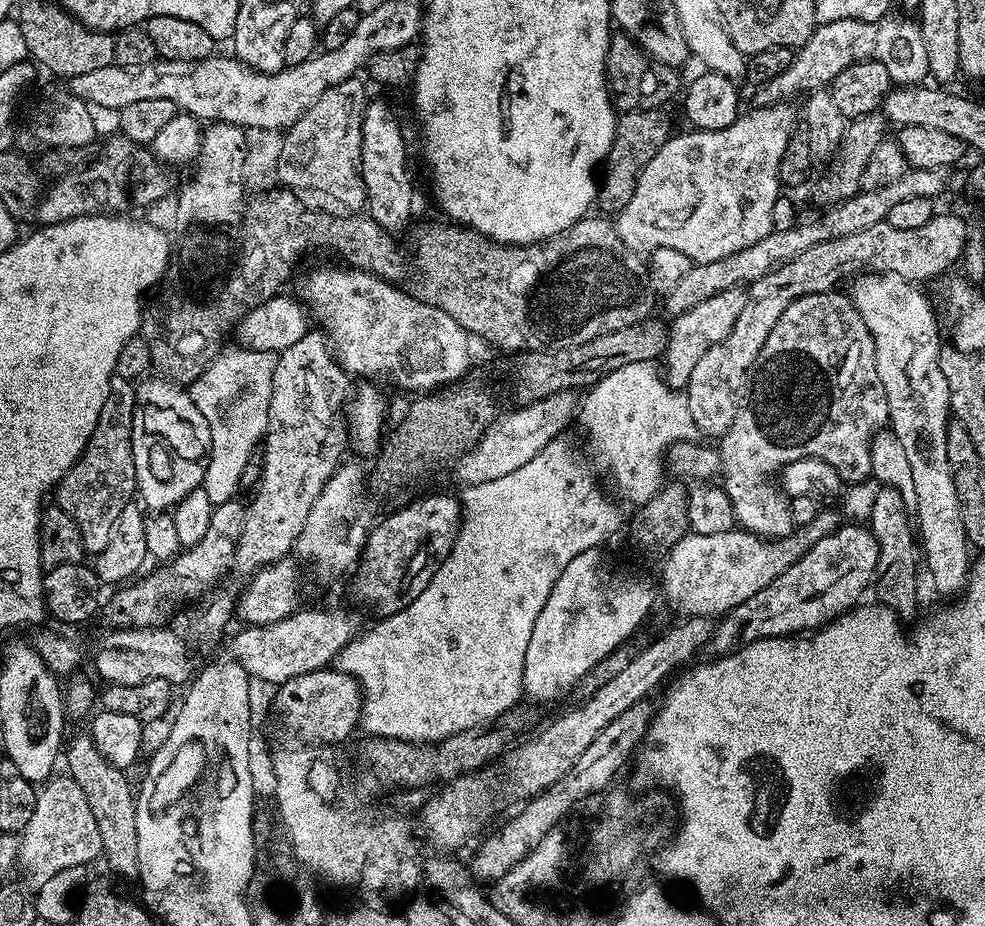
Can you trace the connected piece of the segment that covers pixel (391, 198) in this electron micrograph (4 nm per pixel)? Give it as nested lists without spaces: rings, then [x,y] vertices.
[[[369,99],[362,118],[360,173],[364,183],[366,212],[389,234],[397,234],[412,216],[412,176],[408,173],[408,154],[396,112],[384,100]]]

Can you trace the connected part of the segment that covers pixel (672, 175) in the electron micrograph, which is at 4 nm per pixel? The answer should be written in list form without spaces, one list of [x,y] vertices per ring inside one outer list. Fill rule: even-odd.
[[[788,102],[778,104],[770,104],[764,107],[753,107],[753,112],[741,114],[736,117],[736,121],[729,128],[722,130],[687,130],[681,134],[673,134],[666,142],[666,146],[662,146],[662,150],[658,150],[658,154],[654,154],[654,158],[650,158],[650,162],[646,162],[646,166],[642,170],[642,174],[638,178],[638,186],[634,186],[634,194],[630,198],[630,202],[626,202],[626,206],[615,217],[616,234],[620,237],[626,247],[631,248],[633,252],[641,254],[650,254],[656,248],[669,248],[670,250],[682,250],[682,254],[686,254],[686,258],[690,258],[693,264],[709,264],[710,262],[718,262],[722,258],[726,258],[730,254],[738,254],[742,250],[746,250],[750,246],[754,246],[754,242],[758,242],[762,238],[774,231],[772,227],[772,215],[774,214],[774,202],[782,194],[782,185],[780,182],[780,163],[782,162],[782,154],[786,154],[786,146],[790,142],[792,133],[798,128],[798,112],[792,109],[793,105]]]

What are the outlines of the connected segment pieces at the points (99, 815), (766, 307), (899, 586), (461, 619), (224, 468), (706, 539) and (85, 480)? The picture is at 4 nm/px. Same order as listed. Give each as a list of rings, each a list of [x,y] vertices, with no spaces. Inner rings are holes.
[[[78,734],[70,740],[66,744],[66,772],[78,786],[81,786],[86,795],[86,802],[93,811],[94,820],[102,834],[103,863],[108,863],[109,870],[117,872],[120,876],[135,877],[138,866],[137,812],[134,790],[133,787],[130,788],[127,773],[103,758],[101,751],[94,746],[91,735]]]
[[[954,214],[933,215],[926,226],[917,226],[914,230],[898,230],[898,226],[890,226],[887,220],[883,220],[874,226],[866,226],[866,230],[858,230],[858,234],[818,242],[810,246],[810,250],[802,250],[796,258],[779,264],[762,278],[751,281],[746,288],[746,306],[742,306],[738,322],[734,322],[730,334],[726,334],[722,342],[710,346],[710,350],[698,358],[688,379],[686,395],[690,418],[694,418],[697,429],[713,438],[728,431],[740,409],[742,393],[749,383],[758,350],[762,350],[766,338],[770,338],[770,330],[774,330],[790,302],[806,294],[833,291],[843,276],[852,278],[865,270],[889,272],[913,282],[932,280],[963,257],[969,231],[965,220]]]
[[[881,485],[874,507],[868,519],[868,527],[871,529],[878,542],[879,556],[878,566],[874,577],[874,588],[878,590],[877,599],[887,608],[892,608],[897,616],[907,620],[912,617],[918,608],[918,578],[916,576],[916,556],[918,560],[918,546],[913,525],[910,523],[910,512],[906,508],[902,496],[893,487]]]
[[[553,442],[548,444],[540,451],[537,456],[530,458],[530,462],[526,462],[526,466],[514,470],[510,474],[505,474],[503,478],[494,478],[486,482],[478,482],[477,484],[469,484],[463,490],[464,493],[459,493],[458,499],[460,502],[460,533],[456,535],[454,546],[450,550],[450,554],[446,558],[446,562],[442,562],[442,566],[438,566],[438,570],[434,574],[434,578],[430,578],[430,582],[426,586],[426,590],[422,590],[422,594],[418,594],[418,598],[414,598],[414,602],[410,602],[400,612],[395,612],[393,616],[383,617],[377,628],[369,630],[365,636],[357,635],[351,640],[343,650],[339,652],[334,661],[334,667],[340,672],[350,674],[360,684],[360,691],[364,698],[364,706],[360,713],[359,727],[365,728],[365,733],[368,736],[385,736],[386,738],[394,738],[395,740],[409,740],[411,744],[434,744],[437,740],[445,740],[459,732],[465,732],[471,728],[479,729],[481,726],[487,725],[489,722],[496,722],[503,717],[505,712],[511,712],[517,706],[516,703],[522,700],[524,690],[524,663],[526,662],[526,646],[530,646],[530,634],[534,634],[534,622],[538,622],[538,614],[542,614],[542,606],[546,606],[546,598],[550,598],[550,590],[554,590],[554,582],[558,582],[558,578],[562,574],[562,570],[566,570],[566,566],[570,566],[570,558],[578,558],[578,554],[582,554],[591,548],[600,548],[603,545],[603,540],[608,540],[616,532],[616,527],[620,524],[620,512],[596,489],[596,484],[592,481],[592,476],[588,472],[584,472],[584,468],[580,464],[576,464],[576,456],[561,442]]]
[[[232,346],[229,352],[221,351],[200,377],[187,385],[188,397],[202,410],[202,418],[210,426],[212,446],[208,450],[208,469],[202,487],[213,506],[224,504],[241,491],[242,470],[246,470],[246,462],[250,462],[268,433],[272,375],[277,359],[274,352]]]
[[[821,510],[818,518],[814,518],[809,524],[797,527],[787,536],[779,538],[765,538],[757,536],[754,532],[743,530],[733,530],[722,534],[702,534],[701,536],[686,534],[673,548],[667,549],[665,556],[668,557],[665,558],[664,569],[660,572],[660,580],[664,583],[664,596],[678,611],[684,612],[680,614],[685,617],[711,616],[719,618],[734,606],[746,602],[746,598],[755,596],[767,584],[774,583],[781,574],[790,570],[790,566],[794,566],[794,562],[798,562],[798,558],[802,558],[808,553],[810,546],[814,546],[814,542],[826,538],[841,527],[842,516],[839,511],[836,512]]]
[[[113,375],[110,390],[106,394],[106,406],[98,414],[98,426],[90,434],[90,442],[80,451],[80,456],[70,470],[60,479],[54,489],[54,502],[78,526],[82,534],[84,551],[88,554],[100,552],[110,542],[110,529],[122,506],[133,499],[136,487],[134,454],[132,453],[132,419],[136,409],[137,385],[133,381]]]

